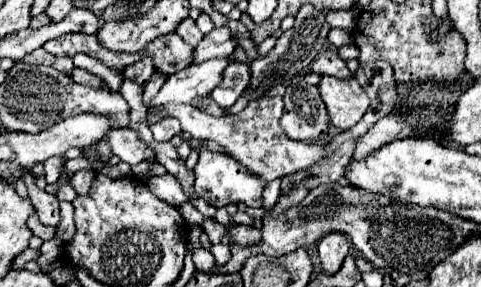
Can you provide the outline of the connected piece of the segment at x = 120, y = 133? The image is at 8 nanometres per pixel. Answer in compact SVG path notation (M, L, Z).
M130 128L110 130L104 136L104 140L110 144L112 154L116 154L122 162L128 162L130 166L138 164L138 162L142 162L146 158L154 160L154 152L144 142L140 142L136 132L130 130Z

